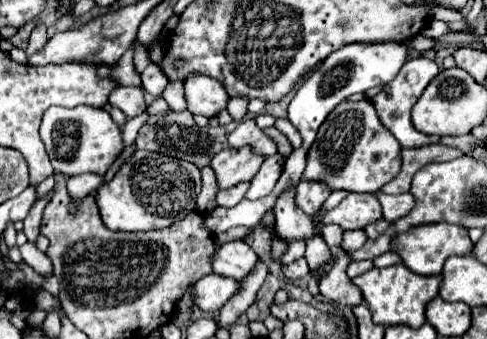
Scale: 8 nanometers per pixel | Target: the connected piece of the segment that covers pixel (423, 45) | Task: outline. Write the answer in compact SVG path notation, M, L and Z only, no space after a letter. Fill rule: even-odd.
M417 34L417 36L413 36L411 40L407 40L405 44L407 44L407 48L411 48L411 50L425 52L425 50L429 50L429 48L435 46L435 40L429 40L429 38L425 38L423 34Z

